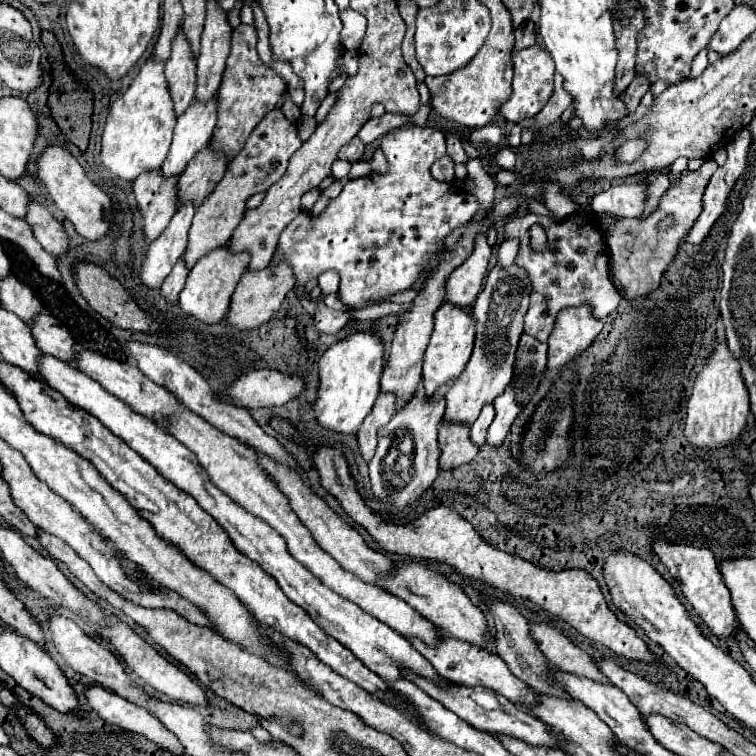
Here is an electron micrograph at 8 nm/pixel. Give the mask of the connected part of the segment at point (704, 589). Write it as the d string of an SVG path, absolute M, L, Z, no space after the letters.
M664 538L654 540L654 552L658 554L660 562L668 568L670 576L680 584L682 594L692 604L694 612L700 616L704 626L718 638L718 640L732 640L740 632L740 622L736 618L736 612L730 604L730 592L722 580L720 568L706 548L694 548L684 544L668 544Z

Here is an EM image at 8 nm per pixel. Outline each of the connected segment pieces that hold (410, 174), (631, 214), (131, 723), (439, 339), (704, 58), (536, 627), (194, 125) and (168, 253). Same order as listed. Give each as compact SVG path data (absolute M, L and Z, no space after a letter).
M418 126L396 128L382 138L380 146L390 164L388 172L350 180L318 216L302 210L280 234L276 252L268 266L274 270L286 262L292 268L298 286L304 286L322 272L336 270L340 274L338 296L348 310L360 310L370 304L378 304L392 294L410 290L418 282L424 268L430 264L432 254L444 252L446 236L452 230L470 224L478 214L478 204L472 200L472 196L460 192L454 184L436 182L430 176L430 164L446 154L446 140L440 130Z
M626 182L612 190L604 190L590 200L590 206L596 214L616 214L626 218L636 218L644 210L646 184L642 182Z
M88 684L84 688L84 696L88 700L88 706L106 722L116 724L130 732L144 734L158 748L166 748L176 754L182 752L182 744L176 740L176 736L172 736L172 732L168 732L164 724L156 716L152 716L146 708L136 706L98 684Z
M442 304L434 314L434 330L424 354L424 392L432 396L440 386L444 386L448 380L454 380L462 374L466 362L470 360L474 346L474 320L468 316L466 310Z
M705 48L701 50L698 55L694 58L691 68L690 78L695 78L702 74L702 72L706 69L709 65L708 62L708 49Z
M532 624L532 638L540 644L544 656L562 672L596 680L598 684L610 684L600 672L596 662L578 646L574 646L566 636L548 624Z
M216 98L210 102L194 100L192 106L178 118L170 152L162 164L162 176L180 176L188 162L208 144L216 124Z
M190 204L180 206L172 216L170 224L166 226L166 230L150 244L140 266L140 280L144 286L158 290L164 278L174 268L174 264L178 262L178 258L184 254L188 240L186 234L192 224L194 212L196 210Z

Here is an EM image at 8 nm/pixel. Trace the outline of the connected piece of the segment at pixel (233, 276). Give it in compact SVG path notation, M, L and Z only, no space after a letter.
M222 246L214 252L210 252L208 256L200 258L198 264L190 270L186 286L184 286L184 290L180 292L180 298L178 298L182 312L186 312L188 316L196 316L204 324L220 322L228 314L230 296L232 296L240 276L244 274L246 266L248 266L248 254L230 254L226 250L226 246Z

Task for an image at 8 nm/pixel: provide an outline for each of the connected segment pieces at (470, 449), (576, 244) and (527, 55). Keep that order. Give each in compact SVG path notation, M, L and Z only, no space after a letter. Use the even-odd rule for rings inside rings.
M442 424L438 432L438 444L440 444L440 472L458 468L462 464L468 464L476 454L478 448L468 438L470 428L460 428L458 424Z
M576 212L560 222L554 222L550 216L512 214L502 226L502 238L520 240L516 264L526 270L532 284L530 308L524 316L524 332L528 336L546 342L554 330L558 312L570 306L588 306L598 320L604 320L618 306L620 296L610 280L610 252L600 228L600 220L594 212ZM532 224L544 226L548 234L548 248L542 252L534 252L528 246L528 228Z
M530 46L530 48L520 50L514 56L512 96L504 104L504 108L500 108L500 114L510 122L534 118L544 108L544 104L548 102L548 98L552 94L552 80L554 80L554 64L552 64L552 58L548 56L548 52L542 46Z

